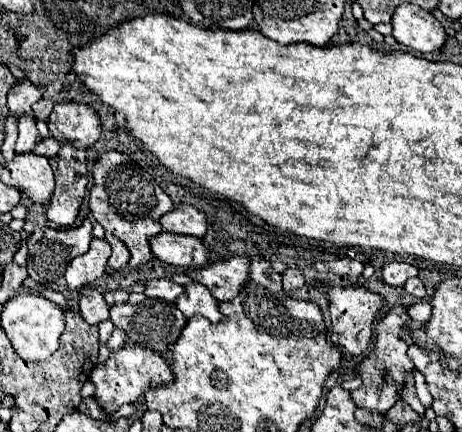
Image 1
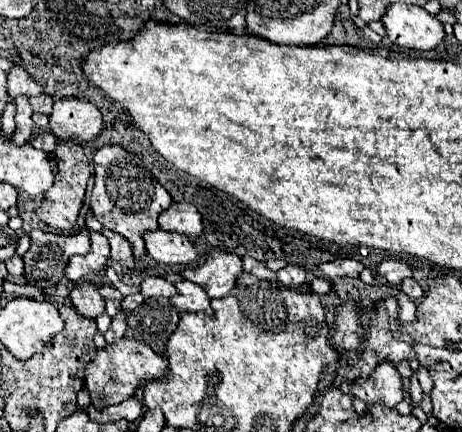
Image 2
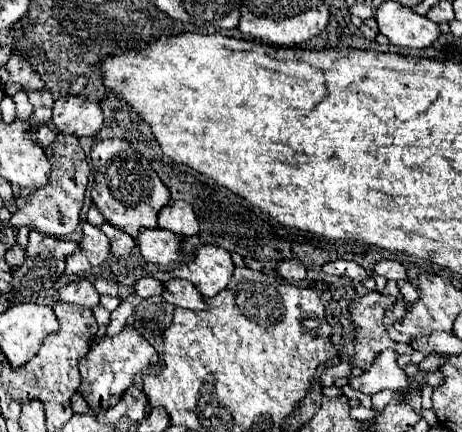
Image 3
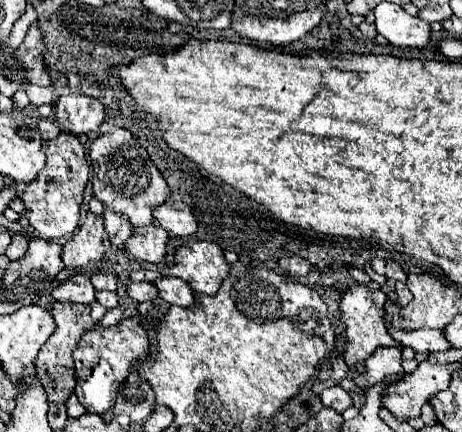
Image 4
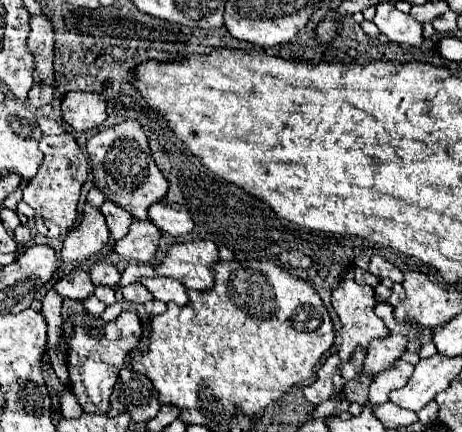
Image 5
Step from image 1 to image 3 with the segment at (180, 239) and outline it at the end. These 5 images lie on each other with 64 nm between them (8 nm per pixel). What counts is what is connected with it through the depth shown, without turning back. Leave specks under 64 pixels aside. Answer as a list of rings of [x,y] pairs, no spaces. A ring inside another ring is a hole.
[[[142,228],[136,238],[138,254],[154,264],[172,264],[180,260],[180,236],[162,228]]]

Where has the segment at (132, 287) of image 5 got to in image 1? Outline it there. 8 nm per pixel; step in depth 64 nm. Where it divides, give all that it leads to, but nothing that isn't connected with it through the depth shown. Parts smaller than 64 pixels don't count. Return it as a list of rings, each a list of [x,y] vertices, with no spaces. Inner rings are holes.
[[[150,280],[150,282],[146,282],[144,294],[148,298],[162,298],[162,300],[174,302],[178,296],[184,294],[184,286],[174,284],[172,280]]]

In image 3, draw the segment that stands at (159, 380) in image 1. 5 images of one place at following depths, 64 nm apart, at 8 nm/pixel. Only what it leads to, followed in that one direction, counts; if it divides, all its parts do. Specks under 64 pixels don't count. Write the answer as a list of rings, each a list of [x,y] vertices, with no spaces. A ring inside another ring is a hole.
[[[124,326],[122,332],[118,332],[116,336],[102,336],[102,338],[96,336],[84,360],[80,360],[78,364],[80,378],[82,378],[78,392],[84,396],[84,400],[88,402],[94,414],[106,412],[122,398],[122,392],[134,382],[136,374],[152,370],[156,362],[158,362],[158,354],[154,346],[146,338],[142,338],[138,330],[132,326]]]

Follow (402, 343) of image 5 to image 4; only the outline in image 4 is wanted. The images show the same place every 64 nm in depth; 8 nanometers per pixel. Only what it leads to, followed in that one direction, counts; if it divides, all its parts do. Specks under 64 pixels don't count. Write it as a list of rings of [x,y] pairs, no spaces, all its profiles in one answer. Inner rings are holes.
[[[402,346],[376,348],[376,352],[364,362],[362,372],[354,376],[354,382],[366,390],[400,370],[402,370]]]

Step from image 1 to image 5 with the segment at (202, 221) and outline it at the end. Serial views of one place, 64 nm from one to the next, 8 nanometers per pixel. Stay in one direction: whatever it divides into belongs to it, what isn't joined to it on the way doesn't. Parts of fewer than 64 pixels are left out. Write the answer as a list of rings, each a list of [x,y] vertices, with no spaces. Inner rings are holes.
[[[160,200],[150,206],[148,216],[162,232],[166,232],[170,236],[184,236],[184,234],[192,232],[192,228],[194,228],[194,222],[192,222],[188,210],[180,204]]]

